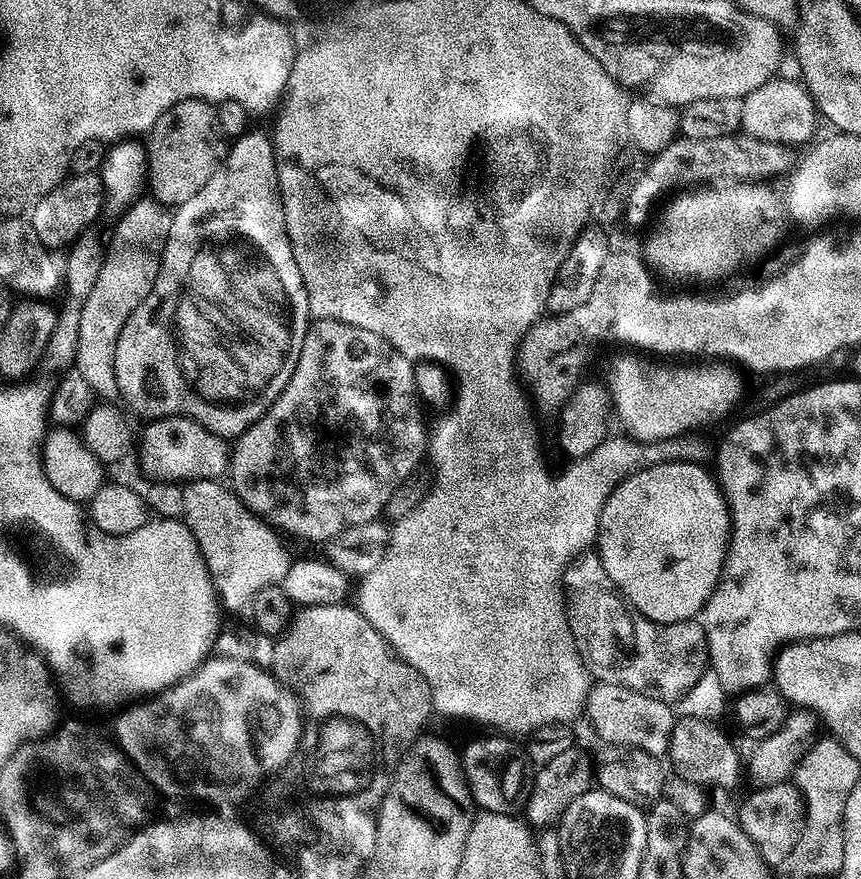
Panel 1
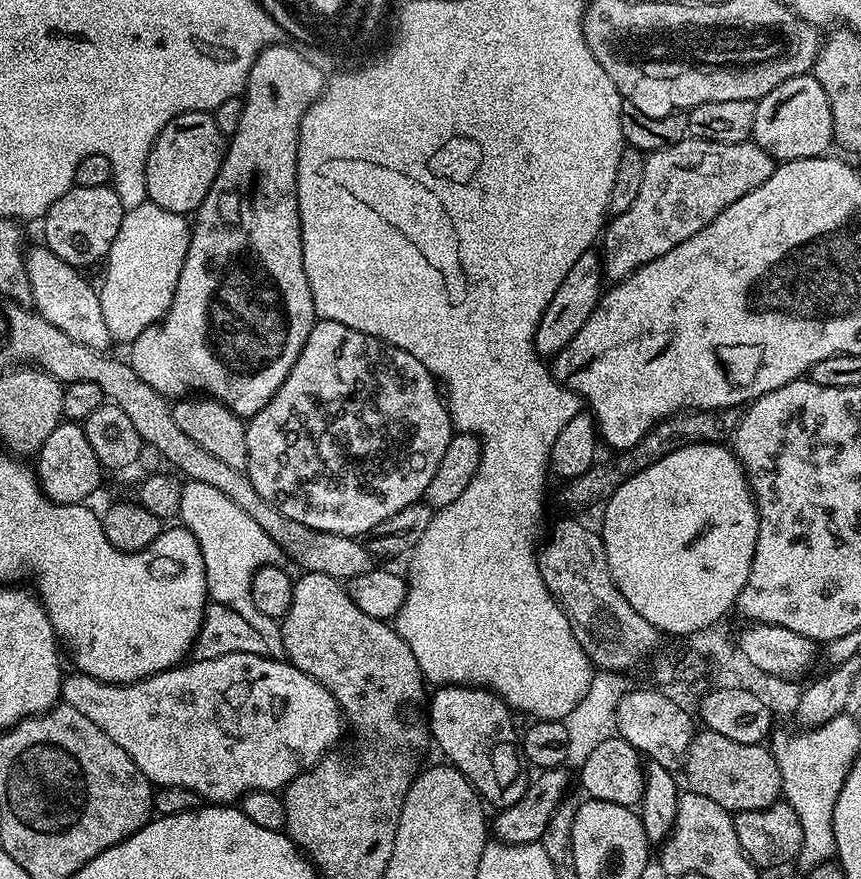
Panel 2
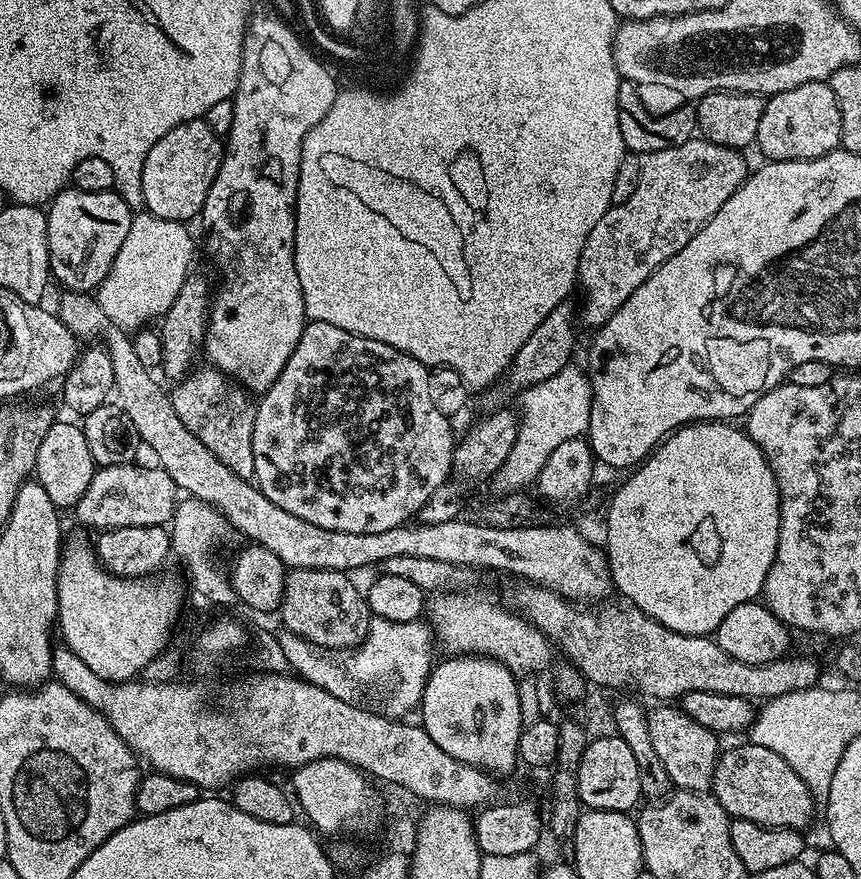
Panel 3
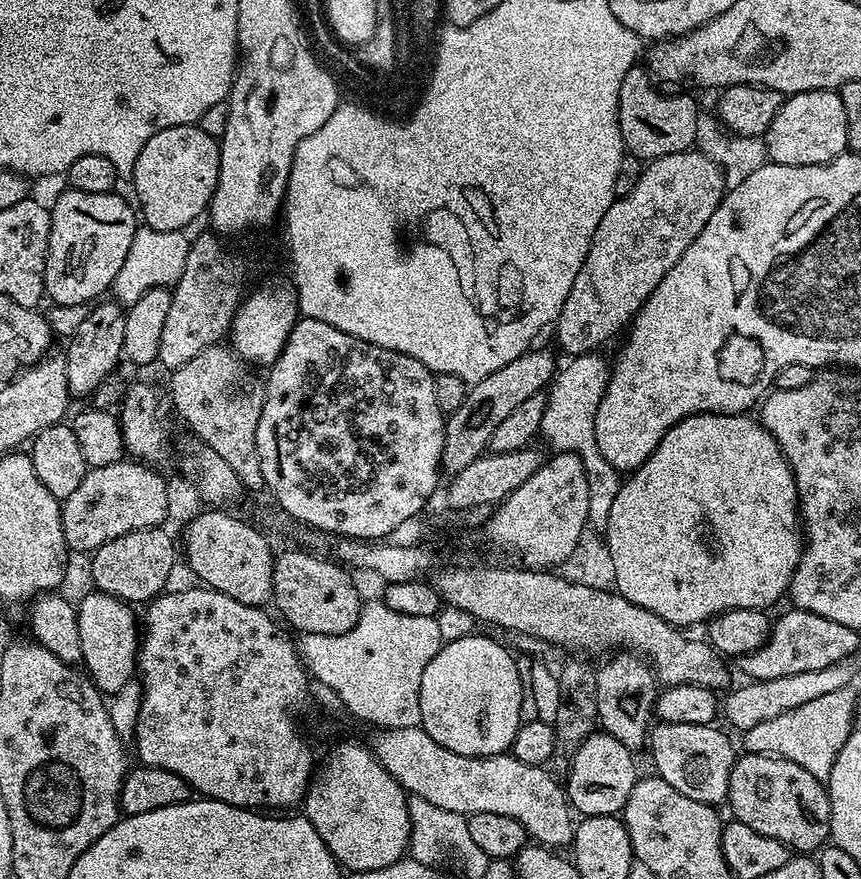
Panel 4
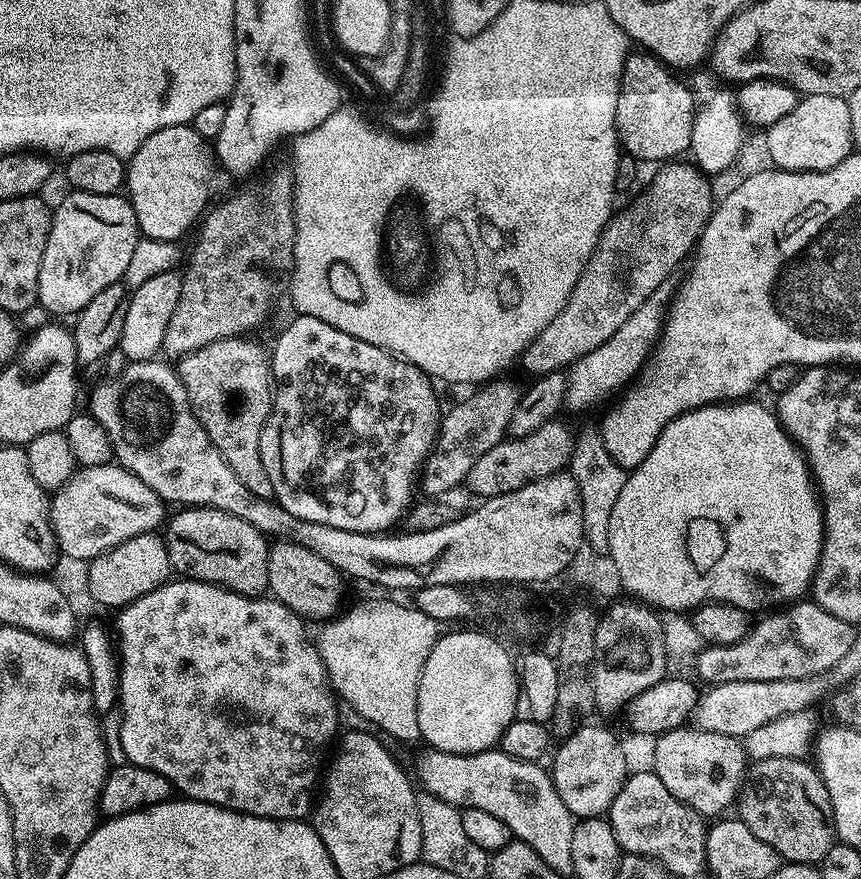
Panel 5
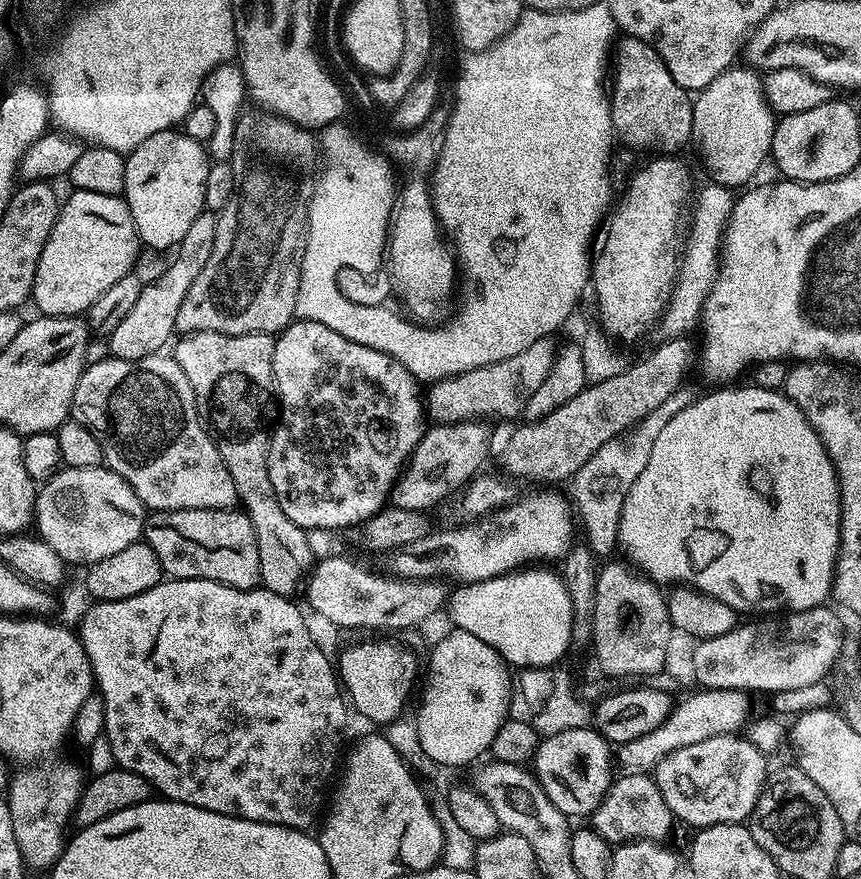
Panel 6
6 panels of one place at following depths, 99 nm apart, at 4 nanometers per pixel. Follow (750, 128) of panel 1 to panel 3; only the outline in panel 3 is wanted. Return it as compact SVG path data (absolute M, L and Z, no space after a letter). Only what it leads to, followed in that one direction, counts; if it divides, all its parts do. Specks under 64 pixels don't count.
M819 80L794 86L794 90L776 92L765 99L755 147L760 148L761 154L769 161L813 160L837 151L841 147L841 134L842 118L832 85Z

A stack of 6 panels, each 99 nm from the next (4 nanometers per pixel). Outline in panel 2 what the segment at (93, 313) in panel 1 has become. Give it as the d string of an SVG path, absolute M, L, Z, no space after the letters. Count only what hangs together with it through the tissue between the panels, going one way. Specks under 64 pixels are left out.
M151 202L125 211L122 226L118 226L118 234L106 257L108 273L104 276L104 285L98 288L102 318L106 320L106 330L110 330L113 341L136 340L142 330L163 320L172 304L191 237L187 215L162 210L162 206Z

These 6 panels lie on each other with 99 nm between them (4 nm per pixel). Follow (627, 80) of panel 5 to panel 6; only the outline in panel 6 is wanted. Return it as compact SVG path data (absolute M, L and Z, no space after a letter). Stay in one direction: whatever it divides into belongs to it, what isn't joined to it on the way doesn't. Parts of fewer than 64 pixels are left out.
M621 35L614 44L614 60L616 65L610 68L610 107L612 110L612 131L629 149L632 148L656 148L652 150L676 150L684 143L692 140L692 113L693 97L688 89L678 86L666 70L666 62L646 42L642 42L633 36Z

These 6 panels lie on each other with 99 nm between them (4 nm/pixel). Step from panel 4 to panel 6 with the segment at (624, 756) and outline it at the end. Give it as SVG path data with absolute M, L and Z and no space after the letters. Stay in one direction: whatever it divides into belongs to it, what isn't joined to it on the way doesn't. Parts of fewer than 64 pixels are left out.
M594 728L563 730L553 737L543 737L534 757L534 775L542 790L569 818L591 817L592 811L604 801L614 779L614 752L607 740Z

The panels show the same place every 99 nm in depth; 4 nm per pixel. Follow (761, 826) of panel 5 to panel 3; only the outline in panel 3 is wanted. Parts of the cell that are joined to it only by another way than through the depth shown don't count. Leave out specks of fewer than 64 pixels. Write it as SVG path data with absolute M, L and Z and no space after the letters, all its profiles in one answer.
M751 742L740 744L729 752L728 749L721 751L710 792L728 811L729 817L758 822L767 828L804 830L816 812L817 801L806 782L802 782L802 778L786 766L785 760L774 754L774 750L766 750L766 746Z

